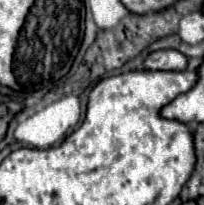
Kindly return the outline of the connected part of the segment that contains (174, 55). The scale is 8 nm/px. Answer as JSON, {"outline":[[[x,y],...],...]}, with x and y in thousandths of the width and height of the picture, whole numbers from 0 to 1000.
{"outline":[[[794,239],[794,249],[755,249],[725,268],[725,288],[706,298],[716,337],[784,337],[784,346],[892,346],[922,317],[912,268],[892,268],[882,249],[853,239]]]}

